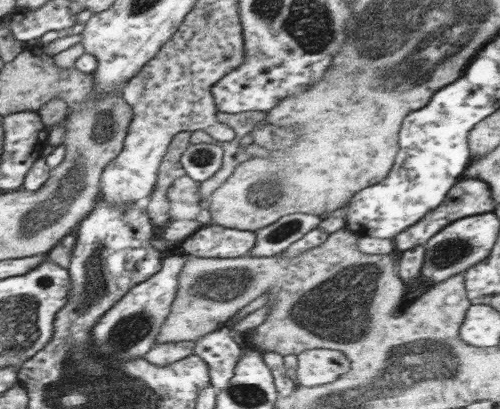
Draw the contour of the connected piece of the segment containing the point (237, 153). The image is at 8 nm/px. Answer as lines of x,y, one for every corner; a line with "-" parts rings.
218,112
216,114
216,122
228,124
236,132
236,136
230,142
218,142
218,146
224,150
222,166
208,180
200,182
200,196
202,196
202,200
208,200
208,196
212,192
216,192
216,188
222,186
228,180
228,176
232,174
232,170
238,164
242,164
242,162
246,162
246,160
252,158
248,154
246,146
240,146
240,140
242,140
242,136
246,136
248,132
252,132
252,126
260,124
262,120
266,120
264,112
240,112
240,114
222,114
222,112

